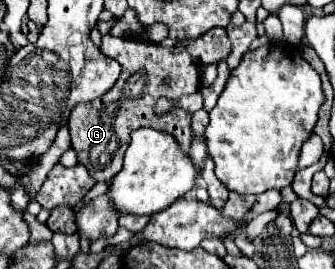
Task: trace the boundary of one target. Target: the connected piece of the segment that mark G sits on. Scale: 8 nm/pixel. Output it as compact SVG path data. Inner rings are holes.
M112 35L102 37L100 51L120 61L122 75L120 81L116 81L116 85L108 91L108 95L72 109L68 119L68 129L72 137L72 149L78 155L78 163L82 163L88 169L94 181L110 181L122 169L124 153L130 145L132 131L140 127L152 127L170 133L180 145L180 149L188 153L192 143L190 135L192 115L180 107L172 107L168 113L158 115L154 107L160 97L168 97L170 101L176 103L182 95L198 91L200 75L198 75L198 65L192 61L192 57L188 57L188 53L172 53L170 49L164 49L150 41L138 41L132 37L112 37ZM164 79L170 81L168 87L162 85Z

